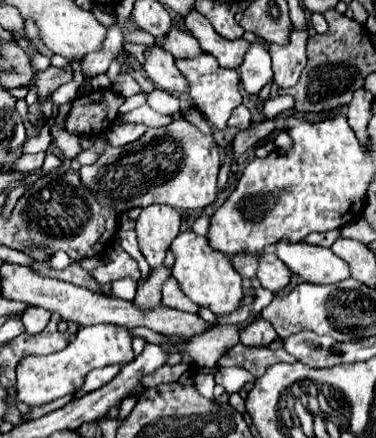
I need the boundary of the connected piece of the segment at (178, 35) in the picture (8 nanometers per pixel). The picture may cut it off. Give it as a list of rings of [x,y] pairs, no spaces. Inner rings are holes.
[[[171,26],[169,32],[165,34],[165,38],[161,38],[159,48],[173,54],[175,58],[191,58],[191,56],[199,56],[203,50],[197,44],[197,40],[193,36],[189,36],[189,32]]]

